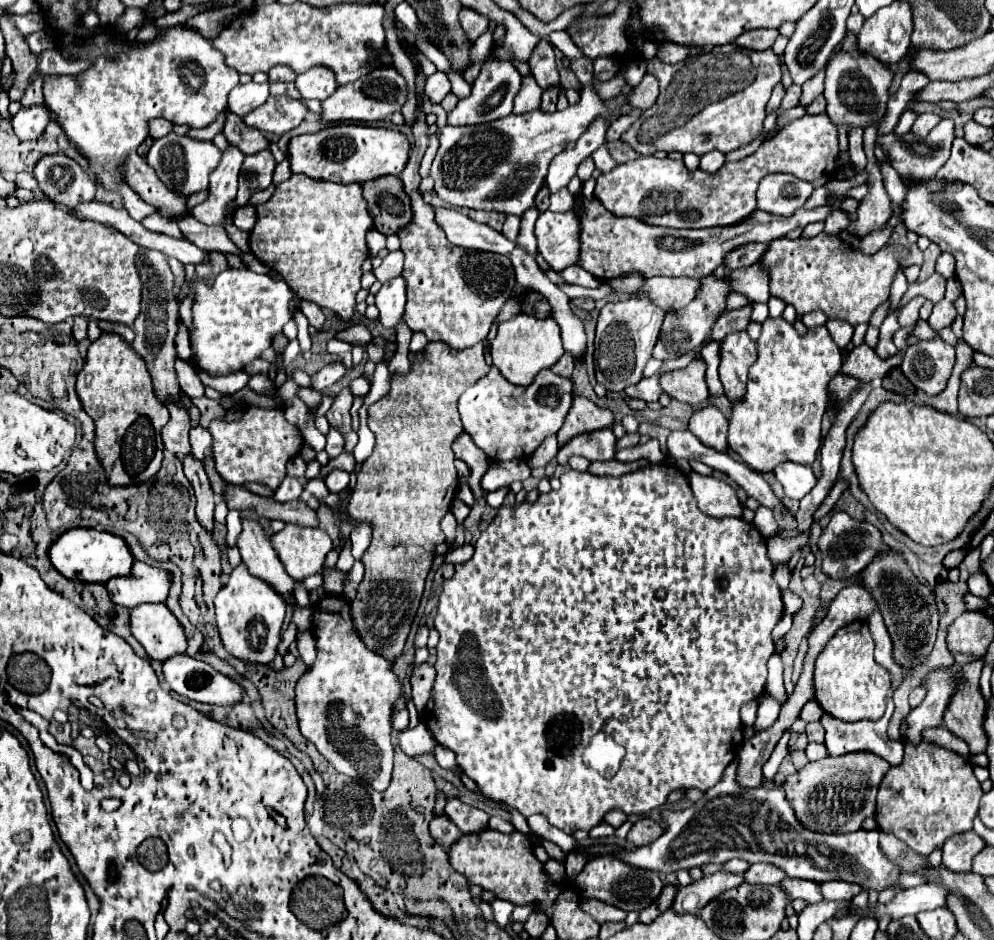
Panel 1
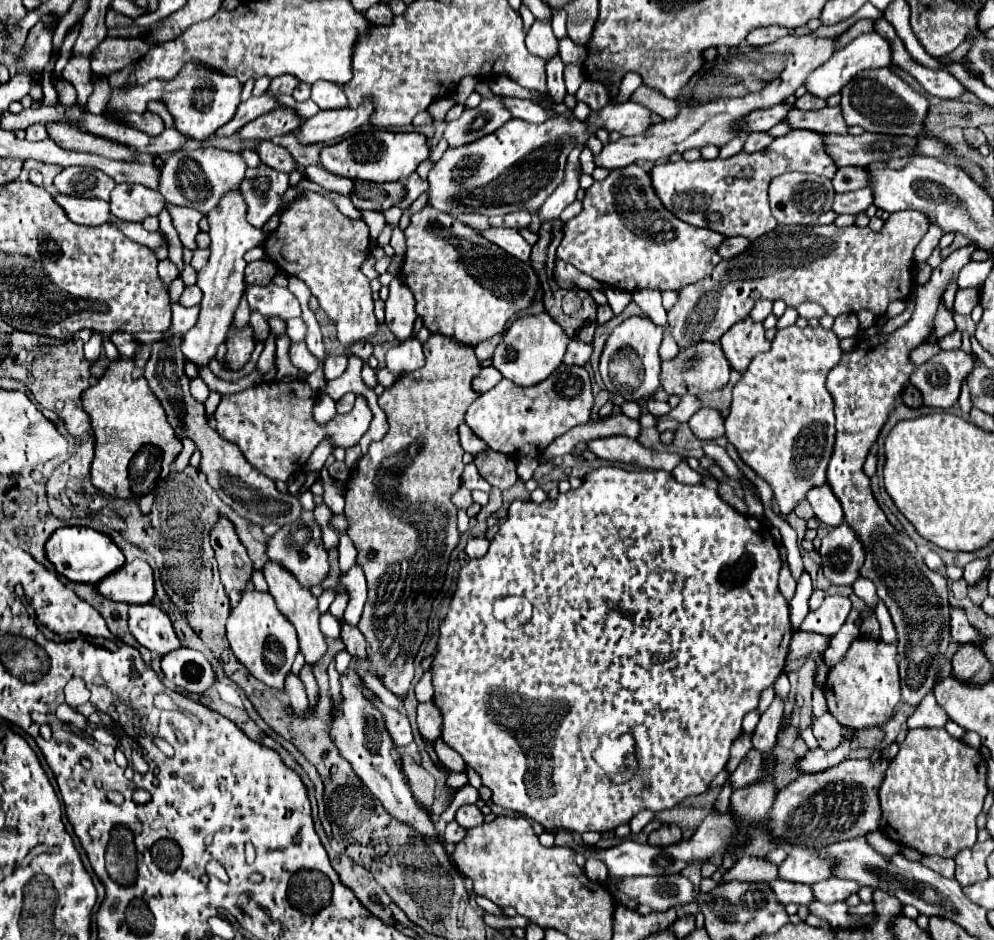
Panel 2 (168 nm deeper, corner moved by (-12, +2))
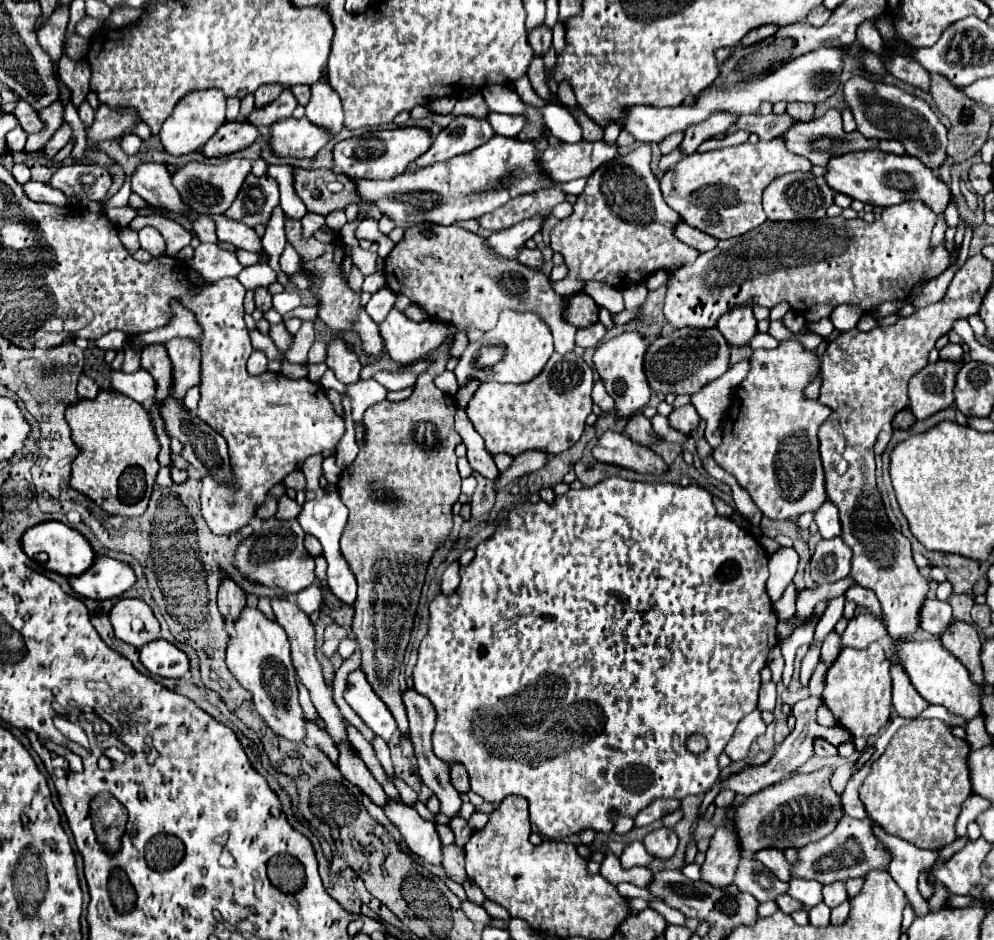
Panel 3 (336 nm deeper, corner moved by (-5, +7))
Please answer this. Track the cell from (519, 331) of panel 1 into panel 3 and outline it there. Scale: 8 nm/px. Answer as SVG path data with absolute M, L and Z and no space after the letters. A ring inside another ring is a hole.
M505 310L499 316L497 326L487 332L483 336L483 340L473 342L465 354L461 356L457 368L455 368L455 376L459 386L463 386L467 382L467 378L479 378L481 382L487 380L495 380L495 382L513 382L513 384L521 384L521 382L529 382L531 378L535 378L543 366L547 364L547 360L553 354L553 336L549 332L549 326L545 324L545 320L541 320L537 314L531 312L513 312L513 310ZM483 344L503 344L505 346L505 356L499 364L491 366L491 368L479 368L475 364L477 352Z

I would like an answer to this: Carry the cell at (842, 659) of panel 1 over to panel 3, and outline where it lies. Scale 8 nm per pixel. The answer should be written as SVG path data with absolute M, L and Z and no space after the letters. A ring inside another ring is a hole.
M879 642L863 650L843 648L825 676L823 704L833 712L835 720L853 736L875 736L891 718L891 676L889 658Z

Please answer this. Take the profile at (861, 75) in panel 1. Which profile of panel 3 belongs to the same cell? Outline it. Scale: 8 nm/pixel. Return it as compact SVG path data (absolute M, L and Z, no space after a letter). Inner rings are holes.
M855 74L845 82L843 98L847 102L847 108L853 112L853 118L857 122L857 130L867 138L891 138L899 140L905 146L905 152L911 156L917 156L923 164L929 168L939 168L945 160L945 148L947 148L947 128L939 122L931 106L897 88L891 84L885 84L883 80L875 80L867 74Z

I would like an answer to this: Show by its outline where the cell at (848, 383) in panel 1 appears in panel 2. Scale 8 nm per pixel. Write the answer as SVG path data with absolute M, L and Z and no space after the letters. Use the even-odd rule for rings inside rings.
M970 243L950 253L942 265L932 271L930 281L914 289L916 309L912 319L890 335L870 335L856 341L850 353L842 353L838 365L828 373L826 383L836 403L836 443L828 465L828 485L842 503L846 523L864 545L866 561L860 567L860 575L876 585L878 597L886 603L896 625L902 701L908 705L918 705L924 695L932 691L938 661L950 643L948 587L940 573L926 567L916 543L888 523L872 495L870 477L864 473L864 461L876 443L882 425L894 411L894 401L902 395L908 385L908 377L916 371L916 365L910 361L910 353L924 345L932 335L936 309L946 283L958 277L960 269L970 261L976 249L978 247Z

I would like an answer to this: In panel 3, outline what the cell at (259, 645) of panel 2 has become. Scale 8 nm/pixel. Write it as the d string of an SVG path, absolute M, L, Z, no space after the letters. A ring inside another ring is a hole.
M251 606L243 608L233 628L235 636L227 644L227 668L239 680L239 684L253 694L257 712L265 718L275 734L293 742L305 740L305 716L297 700L295 668L291 664L285 630L275 620L269 620L259 608Z

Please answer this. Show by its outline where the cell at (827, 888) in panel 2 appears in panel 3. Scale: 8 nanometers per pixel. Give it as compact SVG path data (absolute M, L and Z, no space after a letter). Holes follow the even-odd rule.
M793 878L791 882L791 888L789 888L789 896L797 898L799 902L805 904L805 908L813 908L817 906L819 902L823 902L823 884L817 884L817 880L801 880L801 878Z

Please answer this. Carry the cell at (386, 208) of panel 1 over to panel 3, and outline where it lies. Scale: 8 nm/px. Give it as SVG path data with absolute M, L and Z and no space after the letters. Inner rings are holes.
M293 168L295 194L303 200L309 212L317 212L327 216L333 210L343 210L349 204L359 204L361 196L357 196L357 184L345 174L335 174L333 170L303 170ZM341 180L343 190L331 192L329 182Z

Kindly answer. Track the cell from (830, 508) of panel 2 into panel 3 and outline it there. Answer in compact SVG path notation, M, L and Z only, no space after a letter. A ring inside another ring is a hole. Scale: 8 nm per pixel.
M827 500L825 504L821 504L821 508L815 510L815 524L819 526L819 532L823 538L833 538L841 534L841 522L839 522L839 512L837 506Z

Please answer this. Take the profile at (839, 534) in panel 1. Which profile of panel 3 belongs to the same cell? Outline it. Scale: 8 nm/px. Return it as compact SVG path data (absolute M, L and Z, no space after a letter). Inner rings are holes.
M837 536L837 538L821 538L813 556L811 556L811 578L815 584L823 582L837 582L845 576L849 576L851 568L851 552L849 546Z

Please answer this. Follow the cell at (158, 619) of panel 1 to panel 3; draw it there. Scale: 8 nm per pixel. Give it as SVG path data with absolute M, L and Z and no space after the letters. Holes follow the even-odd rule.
M121 598L111 608L109 618L115 628L115 636L135 648L143 648L159 638L161 626L149 604L139 598Z

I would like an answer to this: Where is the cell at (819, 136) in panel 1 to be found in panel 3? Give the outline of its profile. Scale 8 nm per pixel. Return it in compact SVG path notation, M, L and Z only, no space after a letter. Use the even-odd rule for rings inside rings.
M775 138L769 142L745 142L703 154L689 154L659 178L659 186L665 202L679 212L689 226L717 240L725 240L741 236L767 220L761 208L761 194L773 178L795 170L807 172L811 168L813 164L809 164L809 160L789 152L785 140Z

